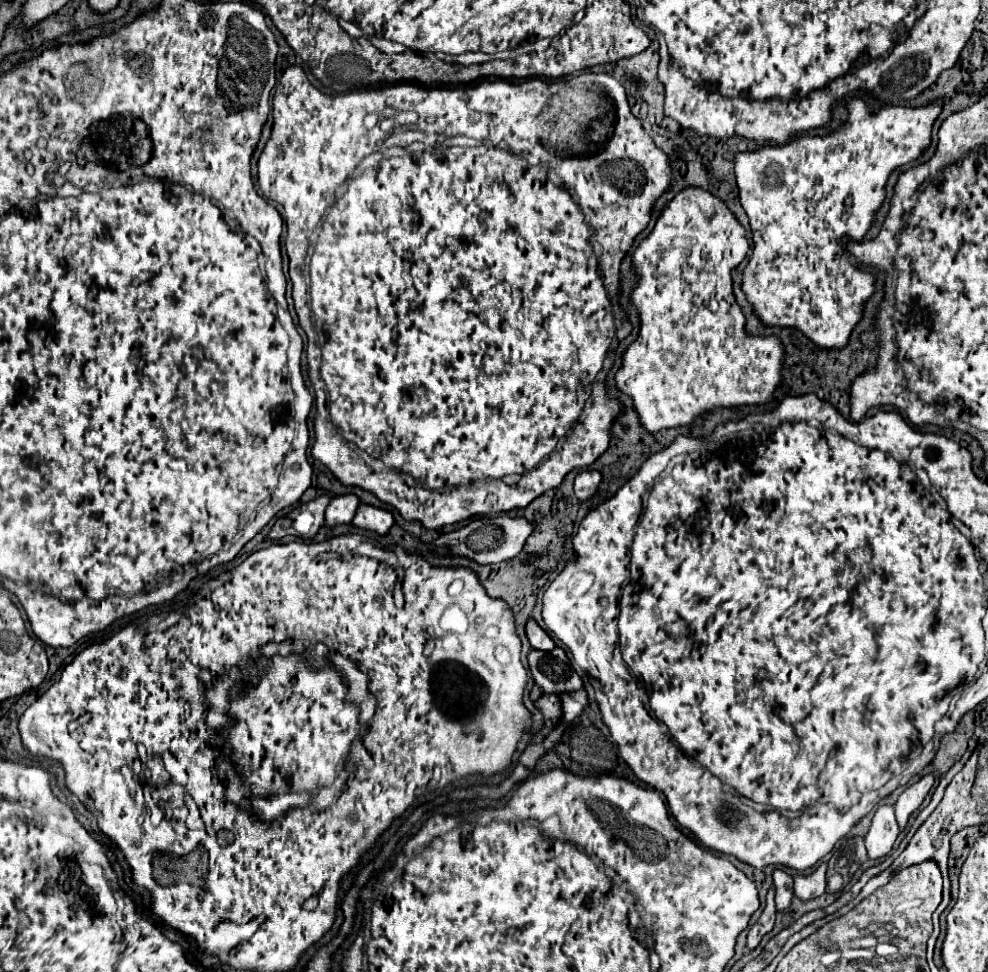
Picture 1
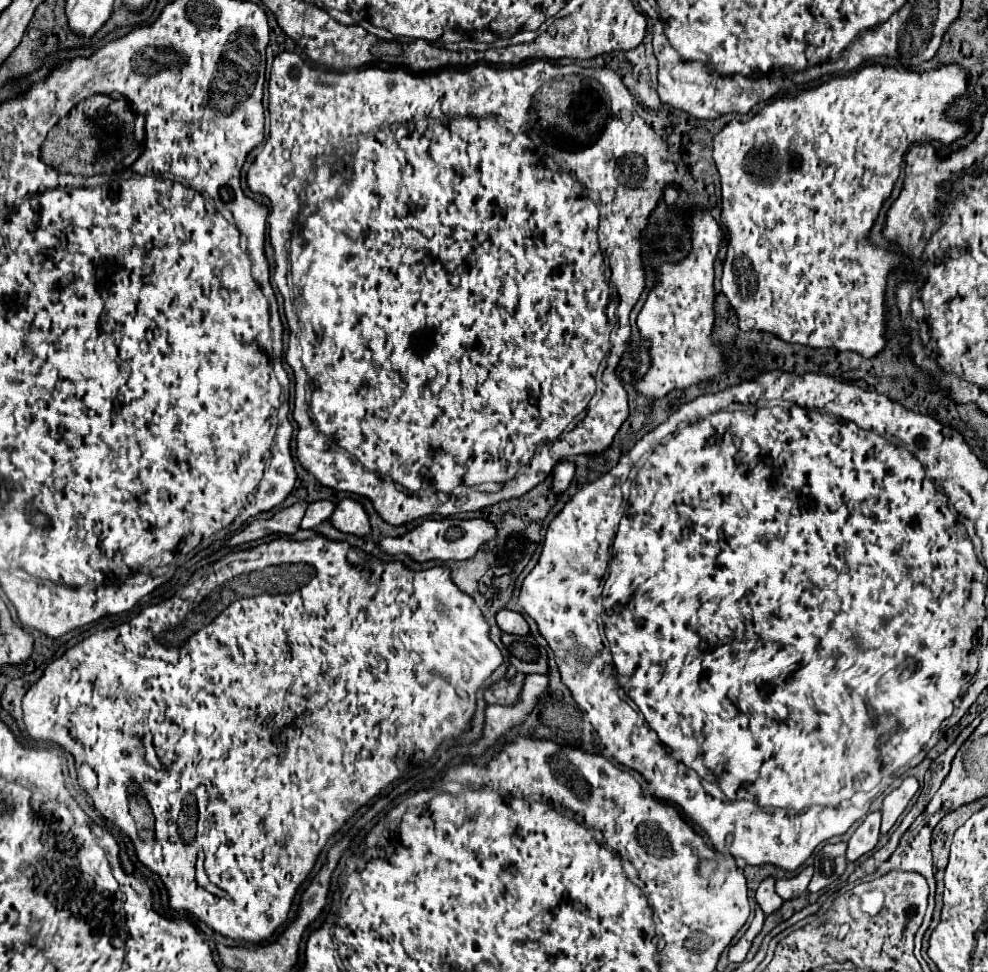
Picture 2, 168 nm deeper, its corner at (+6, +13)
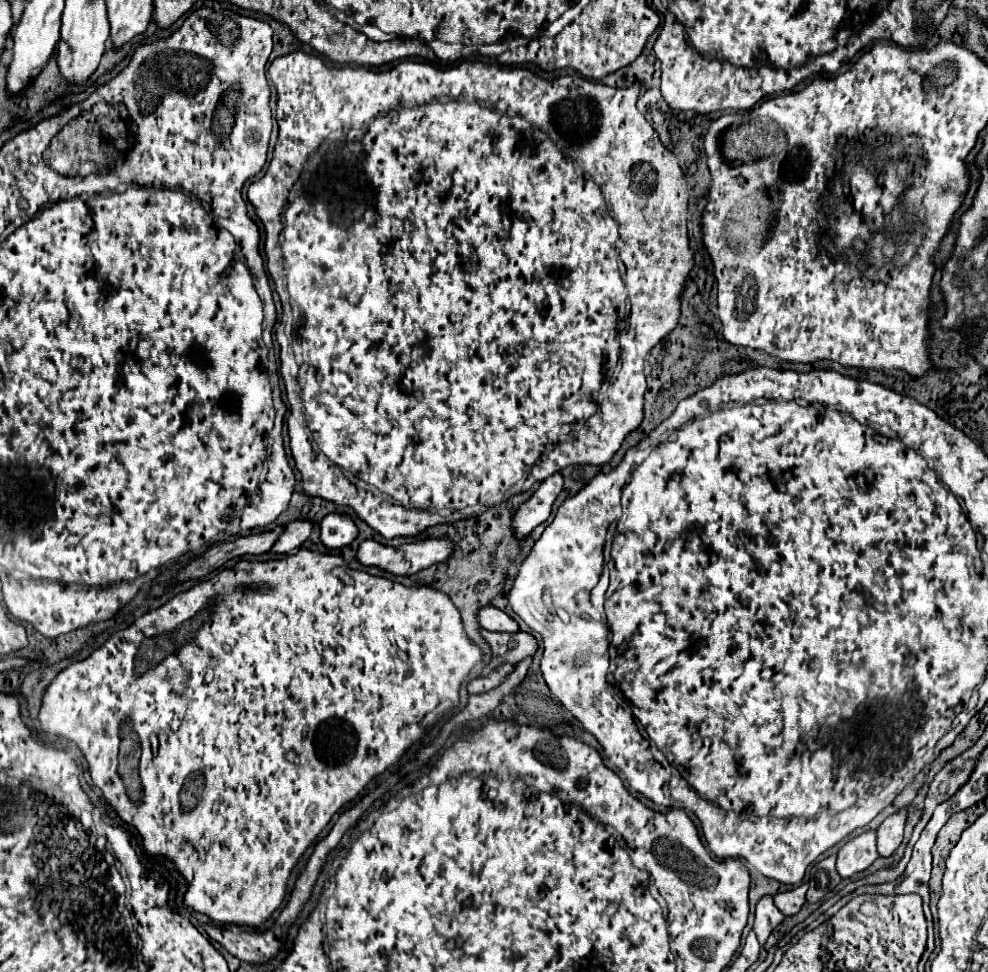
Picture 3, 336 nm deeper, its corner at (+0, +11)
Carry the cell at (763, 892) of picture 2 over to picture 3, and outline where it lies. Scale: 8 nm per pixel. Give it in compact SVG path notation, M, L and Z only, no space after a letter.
M762 897L756 905L756 919L754 919L754 931L760 937L762 945L766 943L768 935L772 933L772 929L784 919L784 915L780 913L780 909L776 909L774 899L772 897Z

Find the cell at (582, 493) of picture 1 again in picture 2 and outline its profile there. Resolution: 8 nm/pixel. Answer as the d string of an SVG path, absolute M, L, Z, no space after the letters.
M560 461L554 467L554 471L552 471L552 491L556 495L560 495L562 491L566 491L568 485L570 485L570 481L572 481L572 477L574 477L574 463Z

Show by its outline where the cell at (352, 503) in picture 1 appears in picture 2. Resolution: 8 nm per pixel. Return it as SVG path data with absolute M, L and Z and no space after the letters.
M316 501L310 503L306 509L306 515L300 523L300 529L314 529L318 523L326 521L334 511L334 503L332 501Z

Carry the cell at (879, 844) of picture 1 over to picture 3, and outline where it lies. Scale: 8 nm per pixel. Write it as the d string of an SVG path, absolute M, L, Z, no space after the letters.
M870 829L854 837L852 841L844 843L844 847L838 851L836 869L846 879L846 877L852 877L854 873L868 869L878 857L880 855L876 849L876 831Z

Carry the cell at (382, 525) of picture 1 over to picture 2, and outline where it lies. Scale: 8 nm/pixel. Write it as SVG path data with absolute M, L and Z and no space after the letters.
M342 499L336 505L336 509L332 511L328 521L332 523L332 527L336 527L342 533L352 533L358 537L370 533L368 515L366 515L364 507L354 499Z

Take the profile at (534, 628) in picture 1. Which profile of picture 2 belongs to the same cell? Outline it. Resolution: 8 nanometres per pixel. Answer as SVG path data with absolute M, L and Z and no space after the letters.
M500 609L496 613L496 625L500 627L500 631L504 633L516 633L516 635L528 635L528 625L524 621L524 617L516 611L508 611L508 609Z

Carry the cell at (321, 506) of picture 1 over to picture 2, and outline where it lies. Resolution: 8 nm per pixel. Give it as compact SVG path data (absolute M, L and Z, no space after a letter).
M296 503L288 509L282 509L278 511L272 519L264 521L264 529L266 533L278 533L278 535L292 535L298 531L298 525L304 517L304 511L306 511L306 503Z

